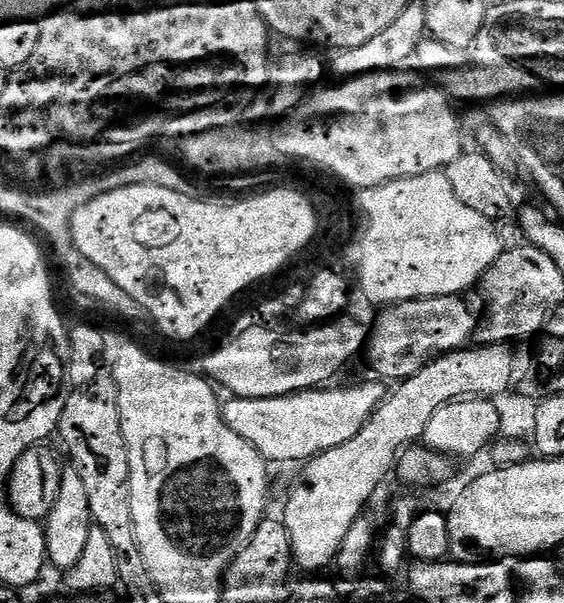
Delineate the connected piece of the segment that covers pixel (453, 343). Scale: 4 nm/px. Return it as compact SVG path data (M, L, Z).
M451 294L383 307L366 338L366 355L376 373L373 375L384 380L403 380L414 376L414 372L422 372L433 358L465 349L473 341L474 322L472 326L472 310L464 300L461 295Z

